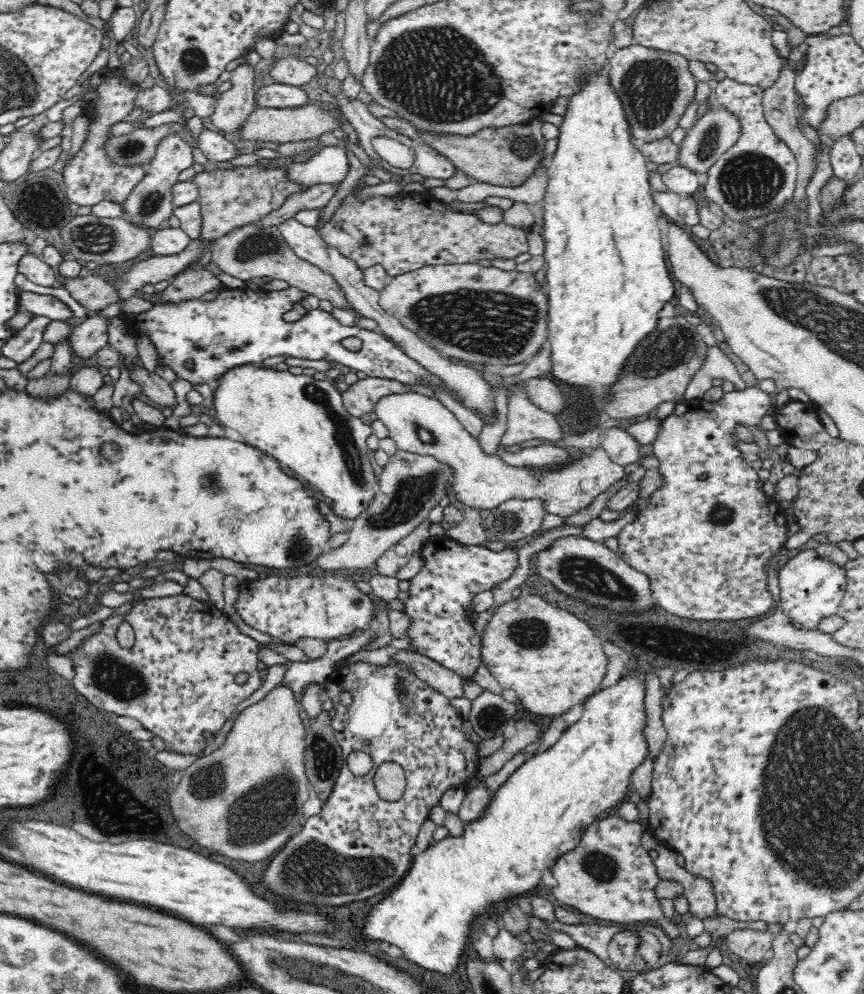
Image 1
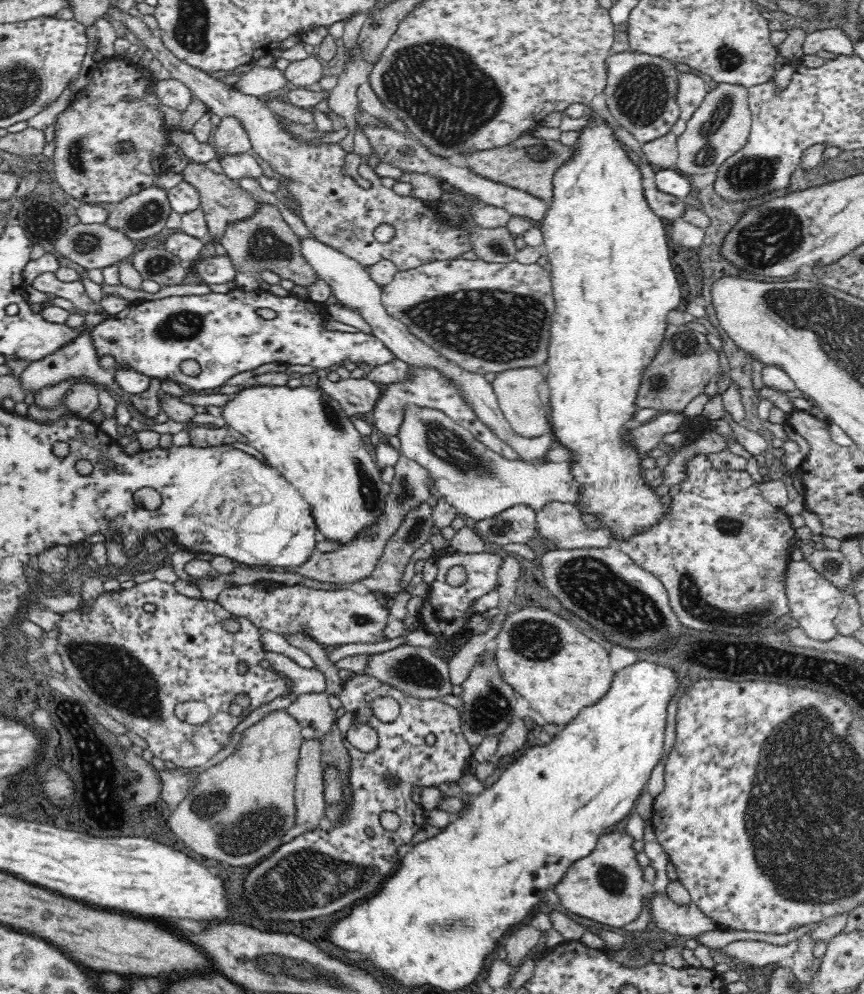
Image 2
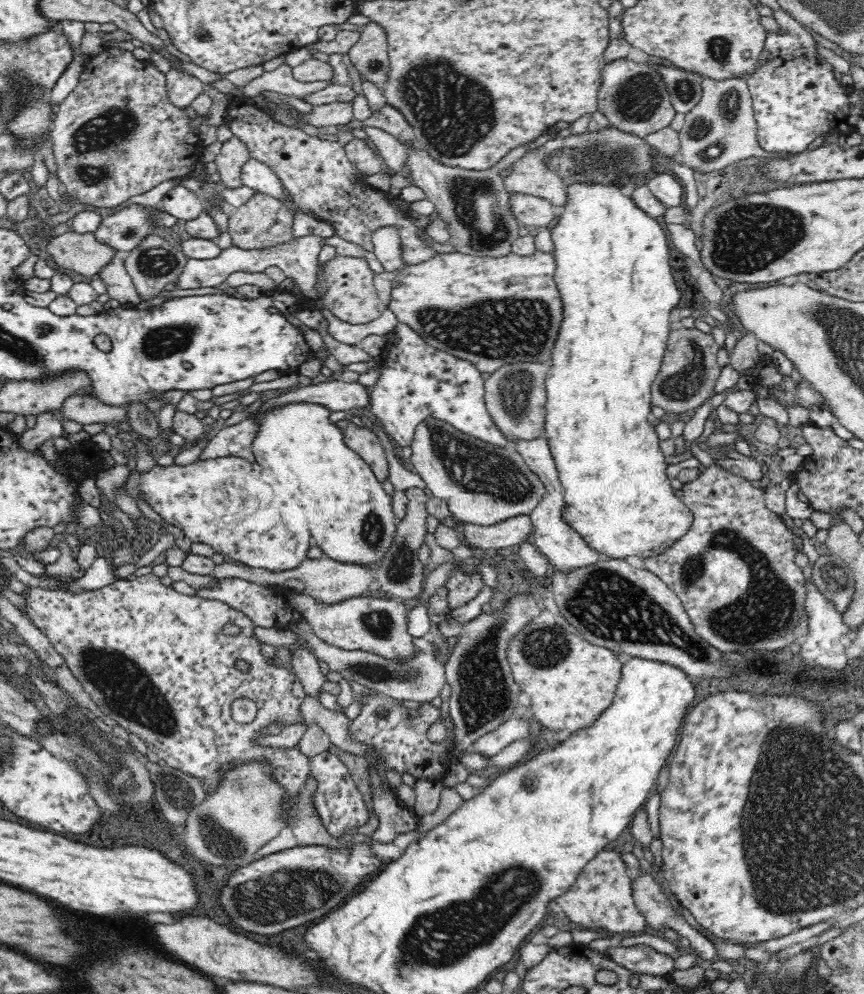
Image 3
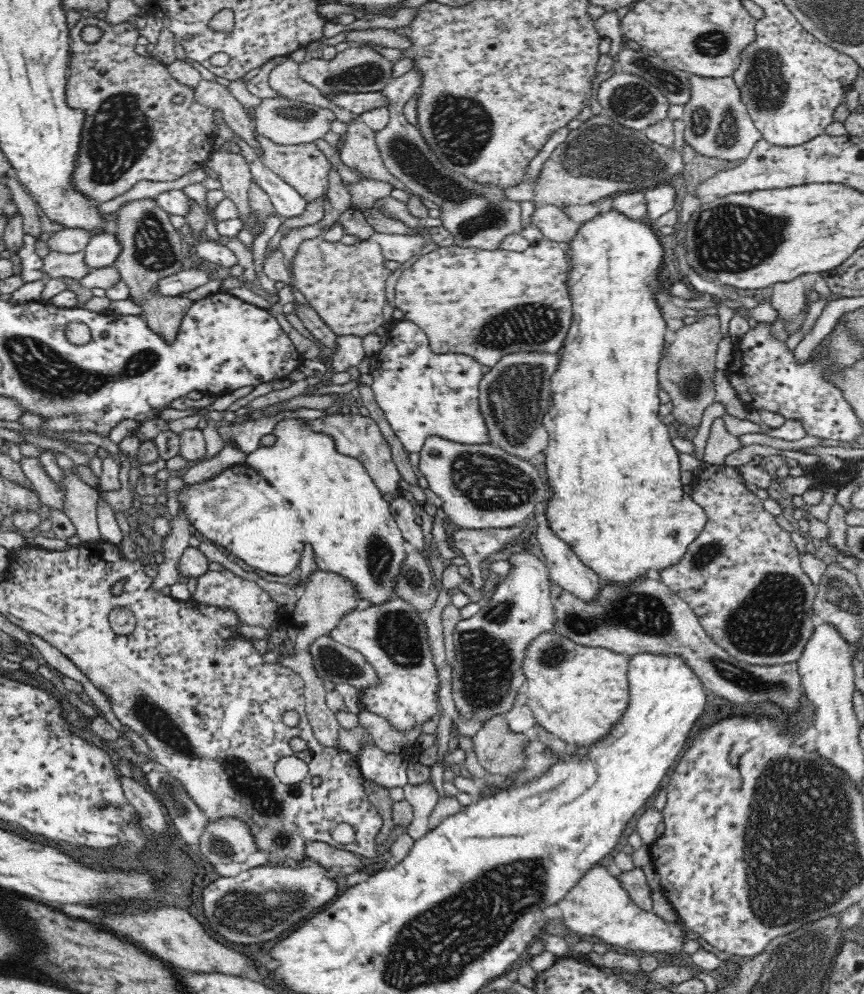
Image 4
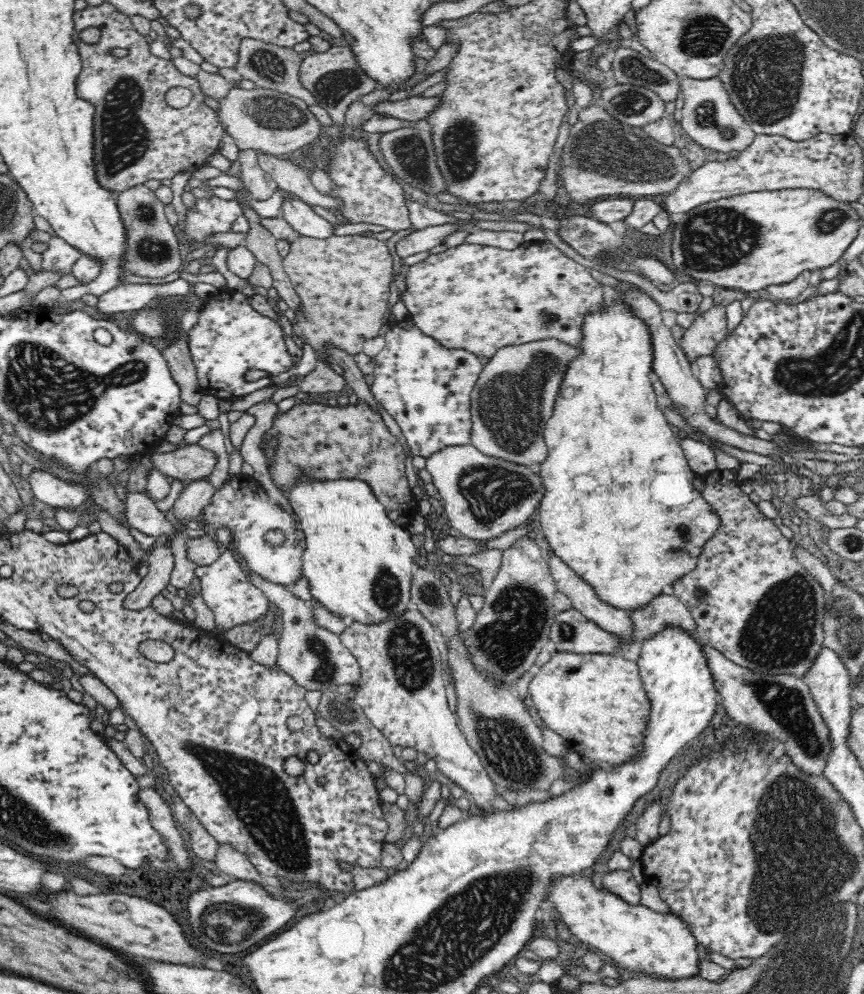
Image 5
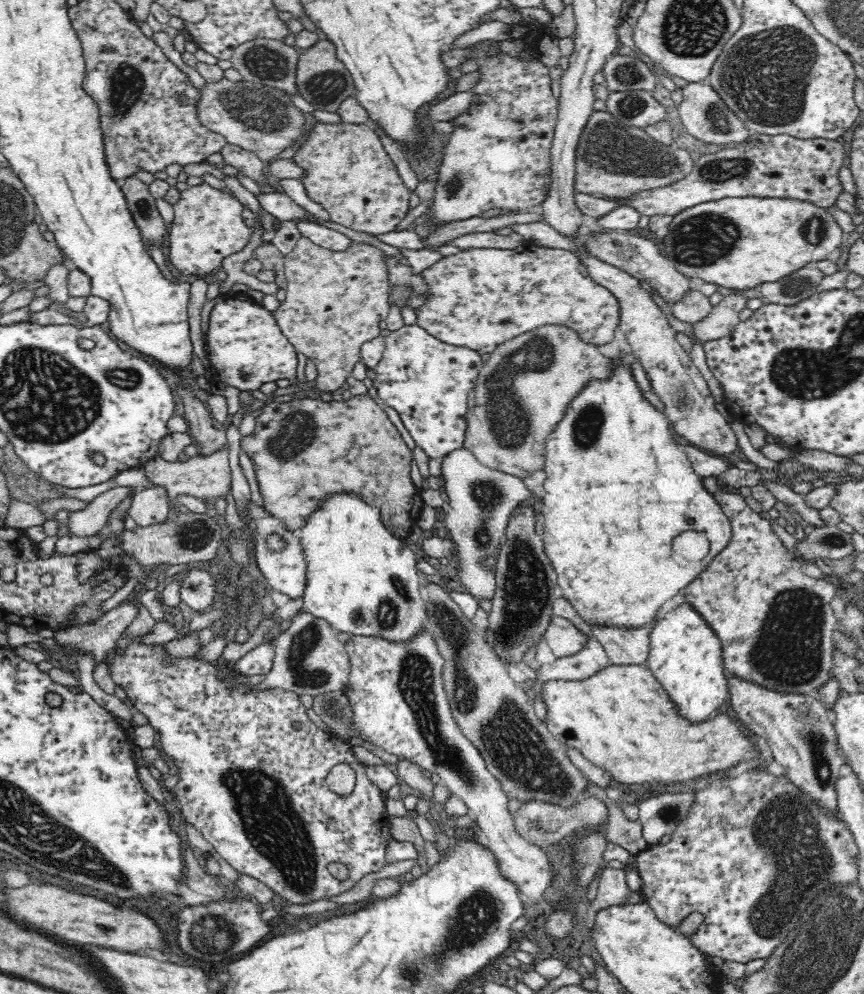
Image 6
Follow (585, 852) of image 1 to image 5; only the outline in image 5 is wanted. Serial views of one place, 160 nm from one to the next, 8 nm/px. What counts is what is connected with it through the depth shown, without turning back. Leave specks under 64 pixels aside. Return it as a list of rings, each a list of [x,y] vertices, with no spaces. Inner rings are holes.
[[[578,874],[562,877],[549,890],[550,902],[575,937],[604,952],[618,968],[633,973],[657,974],[661,978],[684,978],[699,974],[698,942],[678,915],[628,904],[617,894],[608,892],[603,885],[596,887],[593,876]]]

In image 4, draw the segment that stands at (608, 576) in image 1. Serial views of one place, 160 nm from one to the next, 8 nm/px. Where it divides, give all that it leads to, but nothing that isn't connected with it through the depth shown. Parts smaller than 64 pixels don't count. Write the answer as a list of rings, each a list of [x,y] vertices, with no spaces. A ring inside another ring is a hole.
[[[638,576],[632,580],[632,584],[614,584],[601,580],[598,594],[586,602],[574,596],[569,590],[562,592],[554,599],[553,608],[556,616],[554,627],[557,633],[586,647],[606,648],[627,657],[640,653],[652,653],[654,655],[676,655],[684,659],[686,665],[696,673],[698,679],[710,692],[738,704],[746,702],[774,702],[784,708],[784,714],[796,716],[800,706],[800,673],[795,662],[790,664],[778,664],[775,666],[750,665],[730,656],[720,646],[716,645],[702,628],[695,612],[688,606],[687,601],[682,600],[672,589],[668,588],[661,580],[655,580],[648,576]]]

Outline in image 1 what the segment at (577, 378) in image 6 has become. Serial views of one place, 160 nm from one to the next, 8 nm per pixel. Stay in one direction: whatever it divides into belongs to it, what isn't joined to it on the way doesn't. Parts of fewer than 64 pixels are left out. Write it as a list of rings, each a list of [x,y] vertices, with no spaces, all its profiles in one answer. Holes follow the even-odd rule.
[[[516,389],[509,396],[506,420],[507,430],[498,448],[534,440],[534,438],[543,438],[557,443],[566,437],[556,417],[536,407],[522,389]]]

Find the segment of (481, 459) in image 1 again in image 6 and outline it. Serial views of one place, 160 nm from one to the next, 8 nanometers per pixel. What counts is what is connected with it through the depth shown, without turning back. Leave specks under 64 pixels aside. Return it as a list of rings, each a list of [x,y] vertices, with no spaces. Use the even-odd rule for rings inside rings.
[[[466,447],[456,448],[442,457],[443,489],[450,501],[445,505],[445,528],[455,543],[453,560],[459,567],[461,583],[474,598],[492,598],[496,588],[495,574],[482,567],[480,560],[498,552],[509,520],[520,505],[533,496],[524,478],[484,466]]]

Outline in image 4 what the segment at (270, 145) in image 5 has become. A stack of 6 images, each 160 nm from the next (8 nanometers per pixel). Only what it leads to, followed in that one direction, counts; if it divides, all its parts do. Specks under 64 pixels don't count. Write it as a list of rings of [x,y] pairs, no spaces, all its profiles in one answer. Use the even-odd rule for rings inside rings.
[[[282,96],[280,98],[262,99],[262,104],[256,107],[253,124],[255,125],[255,132],[263,134],[276,144],[288,145],[314,142],[314,140],[322,138],[330,130],[331,123],[336,119],[337,116],[331,108],[295,102]]]

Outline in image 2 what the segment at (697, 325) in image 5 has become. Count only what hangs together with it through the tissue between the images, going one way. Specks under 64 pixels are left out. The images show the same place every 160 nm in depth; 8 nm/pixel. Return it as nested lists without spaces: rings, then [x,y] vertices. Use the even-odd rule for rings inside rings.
[[[667,321],[664,338],[656,354],[644,366],[634,405],[638,409],[653,408],[656,411],[682,413],[691,400],[704,392],[704,386],[710,379],[713,376],[717,377],[719,362],[718,353],[703,335],[693,331],[686,324],[674,325]]]

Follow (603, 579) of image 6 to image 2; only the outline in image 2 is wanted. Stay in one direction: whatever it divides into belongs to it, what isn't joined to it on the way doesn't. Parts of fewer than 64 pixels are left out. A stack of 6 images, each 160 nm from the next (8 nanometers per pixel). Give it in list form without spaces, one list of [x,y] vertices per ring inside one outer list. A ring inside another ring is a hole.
[[[590,110],[588,124],[578,130],[579,136],[573,145],[575,148],[573,156],[555,171],[555,176],[553,177],[553,198],[548,200],[548,211],[541,222],[543,236],[541,249],[548,258],[548,268],[555,304],[550,328],[548,358],[546,361],[546,364],[548,364],[547,381],[550,389],[550,408],[548,411],[550,422],[558,440],[570,452],[573,452],[572,459],[575,460],[575,463],[572,467],[572,474],[577,482],[583,486],[581,488],[581,499],[579,500],[579,503],[582,505],[581,512],[584,512],[584,514],[598,514],[598,518],[603,522],[602,525],[611,528],[611,534],[619,536],[620,540],[624,541],[628,536],[632,536],[634,532],[650,528],[652,524],[656,524],[660,520],[660,514],[668,512],[668,505],[662,504],[660,497],[654,493],[654,489],[644,484],[642,479],[643,471],[638,465],[641,461],[638,453],[632,447],[624,447],[622,438],[627,434],[627,430],[630,430],[630,425],[633,425],[632,414],[638,409],[634,405],[634,400],[636,400],[636,392],[638,392],[638,386],[640,386],[640,380],[642,380],[644,366],[656,354],[656,350],[658,350],[658,346],[660,346],[660,342],[664,338],[667,322],[666,316],[668,316],[670,310],[678,308],[678,304],[682,302],[682,292],[680,292],[678,278],[672,270],[672,260],[670,260],[670,250],[668,250],[670,237],[666,230],[664,230],[664,222],[652,211],[652,208],[647,203],[641,170],[630,159],[626,150],[624,150],[624,143],[615,135],[614,129],[608,123],[608,120],[600,116],[598,112]]]

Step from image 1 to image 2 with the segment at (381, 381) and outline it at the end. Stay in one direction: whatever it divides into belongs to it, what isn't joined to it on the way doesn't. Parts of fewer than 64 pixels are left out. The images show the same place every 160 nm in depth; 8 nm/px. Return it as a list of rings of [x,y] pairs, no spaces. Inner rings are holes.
[[[365,376],[360,379],[340,379],[337,382],[330,381],[328,377],[320,378],[316,385],[335,398],[344,412],[352,416],[373,410],[383,394],[380,387]]]

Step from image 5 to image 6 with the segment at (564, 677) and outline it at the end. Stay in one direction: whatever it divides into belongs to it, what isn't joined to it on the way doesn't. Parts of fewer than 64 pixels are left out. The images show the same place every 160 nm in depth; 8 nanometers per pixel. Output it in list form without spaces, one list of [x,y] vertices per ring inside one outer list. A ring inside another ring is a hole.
[[[614,665],[598,670],[582,680],[548,680],[541,687],[540,697],[546,705],[547,729],[567,747],[577,748],[584,758],[604,769],[618,782],[642,784],[658,780],[678,786],[702,774],[720,772],[734,764],[748,762],[758,756],[752,742],[726,716],[716,716],[702,724],[690,724],[678,715],[667,693],[645,665]]]

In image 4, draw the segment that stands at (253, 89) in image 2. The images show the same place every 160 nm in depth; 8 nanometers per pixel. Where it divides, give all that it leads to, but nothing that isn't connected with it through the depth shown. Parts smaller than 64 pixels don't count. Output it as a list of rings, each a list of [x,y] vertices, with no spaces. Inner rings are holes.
[[[289,58],[283,64],[277,65],[269,74],[270,86],[284,98],[295,102],[331,108],[337,119],[347,124],[350,121],[360,120],[360,114],[338,107],[336,103],[332,103],[328,97],[323,95],[319,88],[302,80],[298,66]]]

